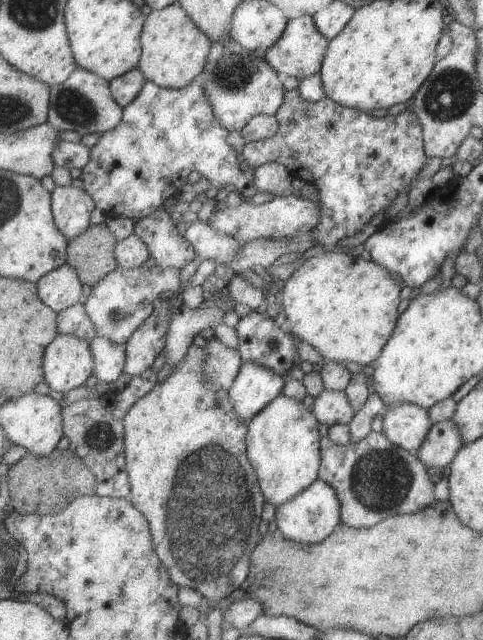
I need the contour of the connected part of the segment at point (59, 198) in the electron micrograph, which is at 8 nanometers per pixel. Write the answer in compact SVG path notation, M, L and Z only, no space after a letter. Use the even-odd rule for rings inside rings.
M56 186L52 192L54 218L68 239L76 238L91 226L95 201L85 189L74 186Z

